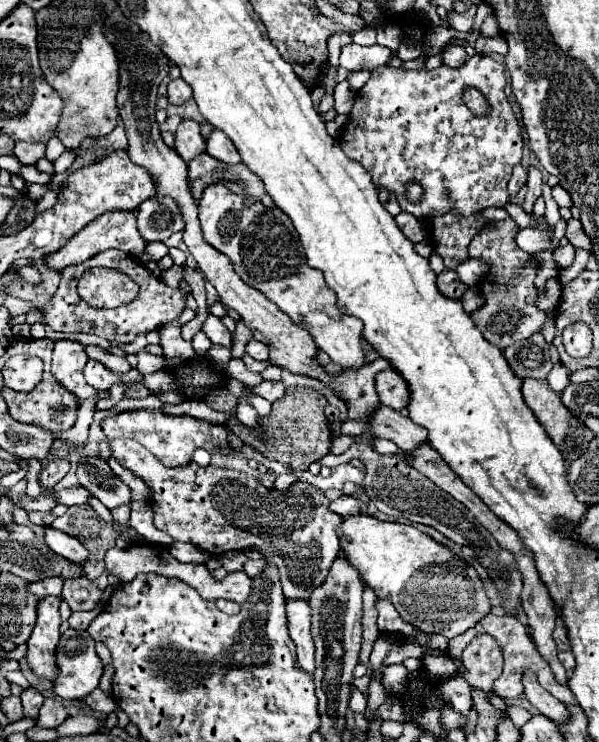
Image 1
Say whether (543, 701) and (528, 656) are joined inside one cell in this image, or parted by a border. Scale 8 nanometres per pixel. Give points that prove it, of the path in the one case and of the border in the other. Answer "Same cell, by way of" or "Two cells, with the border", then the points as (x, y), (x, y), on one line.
Two cells, with the border (524, 673), (527, 670), (532, 670), (537, 675), (539, 684), (557, 700), (561, 700), (561, 702), (567, 705)

